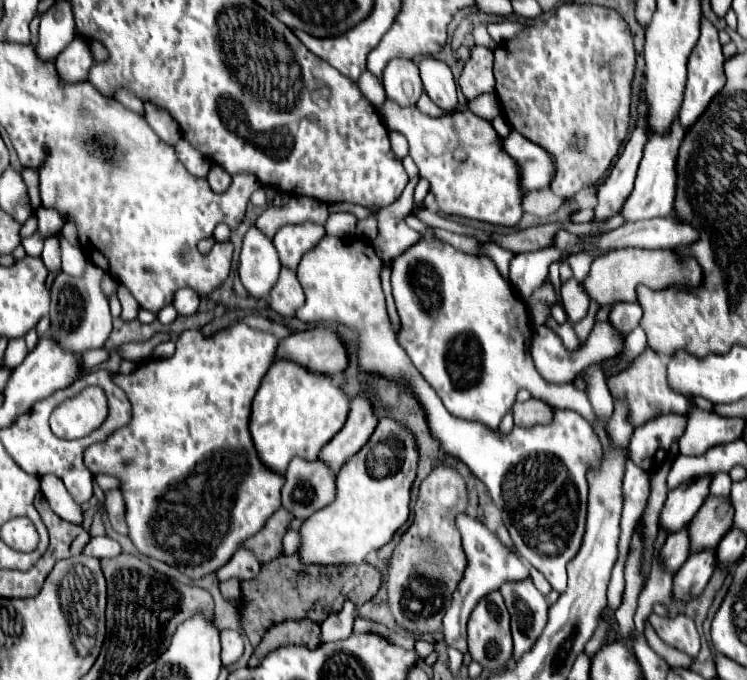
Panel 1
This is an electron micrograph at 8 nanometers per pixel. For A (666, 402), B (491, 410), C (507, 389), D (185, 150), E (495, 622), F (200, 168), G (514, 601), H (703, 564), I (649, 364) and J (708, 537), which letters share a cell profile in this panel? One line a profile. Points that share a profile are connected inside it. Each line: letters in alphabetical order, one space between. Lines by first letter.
A I
B C
D F
E
G
H
J

